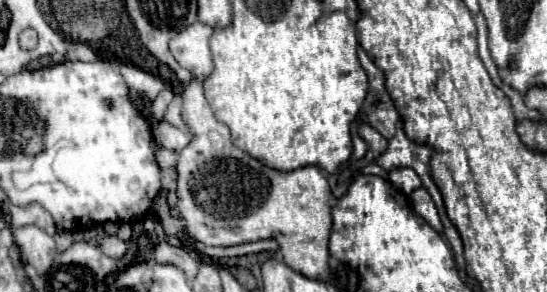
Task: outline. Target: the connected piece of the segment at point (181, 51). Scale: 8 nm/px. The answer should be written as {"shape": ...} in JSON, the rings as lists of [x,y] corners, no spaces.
{"shape":[[[196,21],[194,25],[190,25],[186,31],[178,33],[172,41],[170,41],[170,51],[174,55],[174,59],[192,71],[192,75],[200,81],[204,81],[212,69],[212,53],[210,53],[210,37],[212,37],[214,29],[210,25],[204,25],[200,21]]]}

